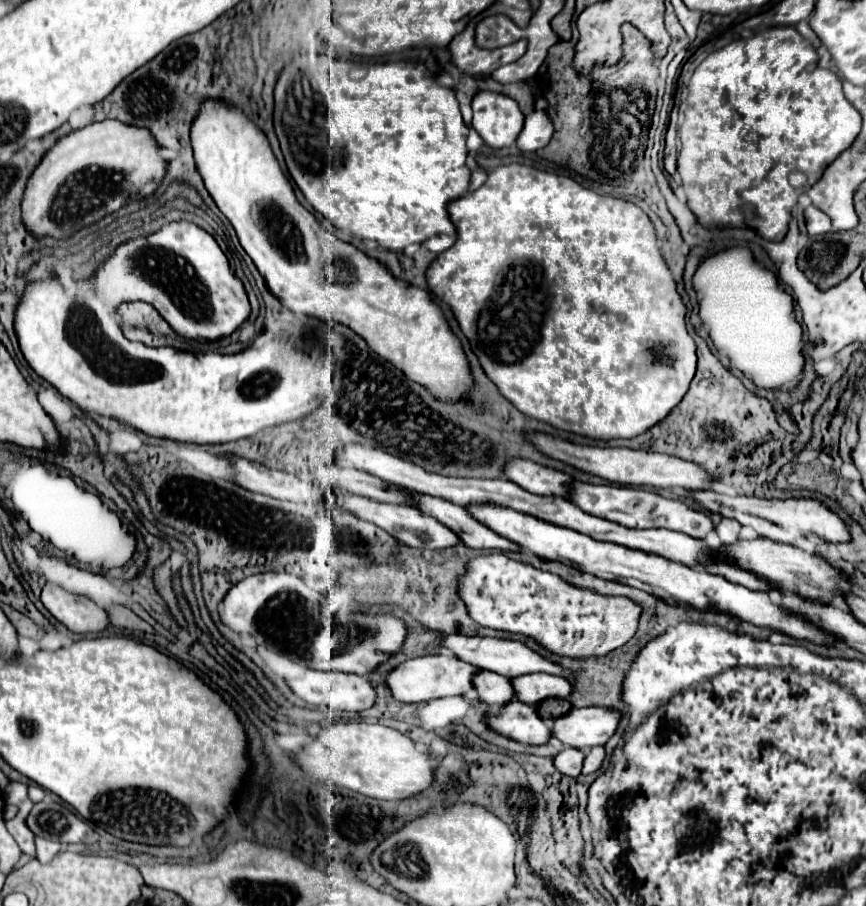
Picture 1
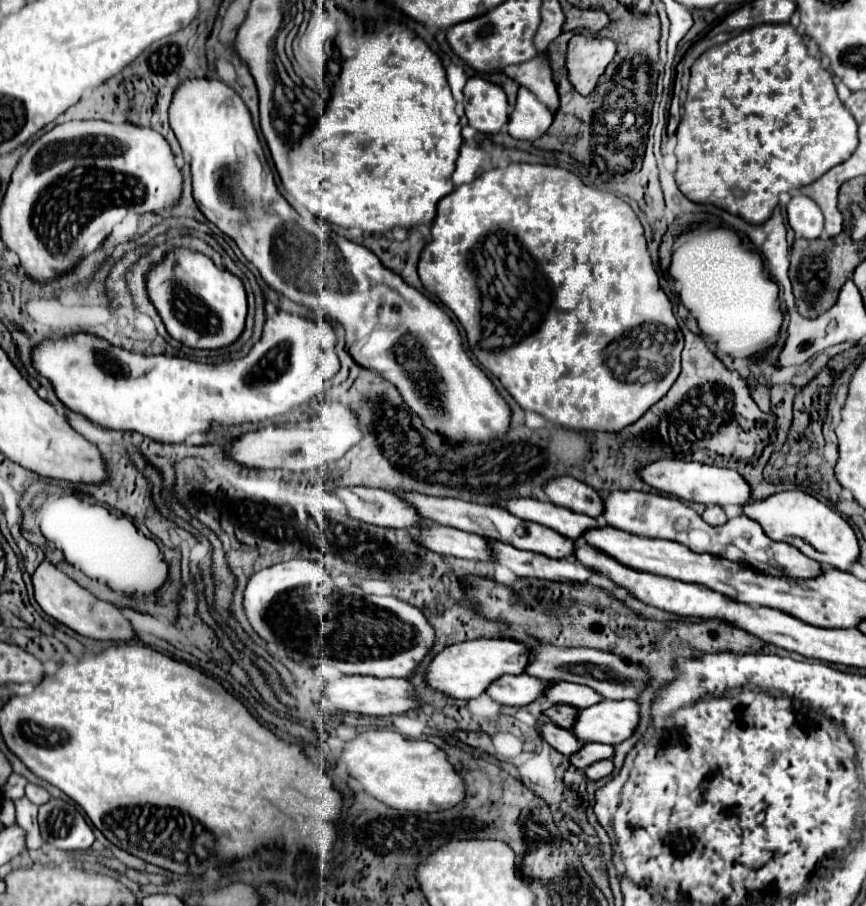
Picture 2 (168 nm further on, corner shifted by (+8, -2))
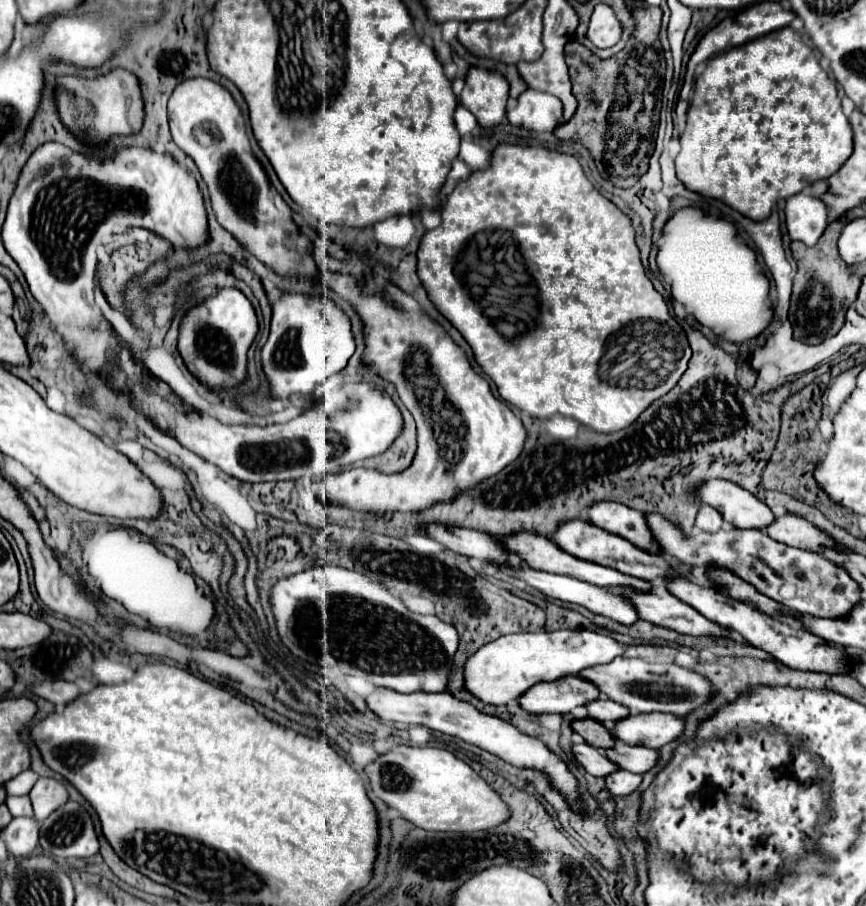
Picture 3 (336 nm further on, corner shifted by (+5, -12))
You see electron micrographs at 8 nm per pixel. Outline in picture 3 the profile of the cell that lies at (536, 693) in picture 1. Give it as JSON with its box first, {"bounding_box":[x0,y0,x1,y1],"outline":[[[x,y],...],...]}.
{"bounding_box":[587,697,631,725],"outline":[[[599,697],[597,701],[591,701],[587,705],[587,709],[589,709],[593,719],[597,719],[601,723],[609,723],[609,725],[615,725],[617,721],[629,717],[629,713],[631,713],[625,705],[617,705],[615,701],[605,699],[605,697]]]}

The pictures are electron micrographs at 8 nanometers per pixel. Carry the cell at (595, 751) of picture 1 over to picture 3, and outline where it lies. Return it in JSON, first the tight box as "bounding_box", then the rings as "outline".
{"bounding_box":[605,771,643,797],"outline":[[[623,771],[621,773],[613,773],[613,777],[605,777],[605,783],[607,783],[607,789],[619,797],[619,795],[631,795],[639,785],[641,785],[643,777],[641,775],[635,775],[631,771]]]}

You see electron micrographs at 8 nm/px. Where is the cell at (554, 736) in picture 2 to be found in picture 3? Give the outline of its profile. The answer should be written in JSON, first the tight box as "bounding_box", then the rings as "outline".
{"bounding_box":[573,743,619,777],"outline":[[[589,743],[573,745],[573,753],[575,753],[577,761],[585,767],[585,771],[595,777],[607,777],[607,775],[619,771],[617,763],[613,763],[603,751],[599,751],[597,747],[593,747]]]}

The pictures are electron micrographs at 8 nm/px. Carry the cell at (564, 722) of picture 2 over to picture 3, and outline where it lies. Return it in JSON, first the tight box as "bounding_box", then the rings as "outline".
{"bounding_box":[573,719,615,749],"outline":[[[577,719],[577,721],[573,721],[573,729],[593,747],[611,749],[615,745],[613,733],[595,719]]]}

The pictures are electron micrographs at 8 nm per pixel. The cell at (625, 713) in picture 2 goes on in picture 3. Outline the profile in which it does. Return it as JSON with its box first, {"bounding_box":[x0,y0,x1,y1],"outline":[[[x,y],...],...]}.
{"bounding_box":[613,713,685,749],"outline":[[[643,713],[629,715],[621,719],[613,729],[617,741],[625,741],[629,745],[649,745],[659,749],[671,741],[675,741],[685,729],[685,719],[669,713]]]}

